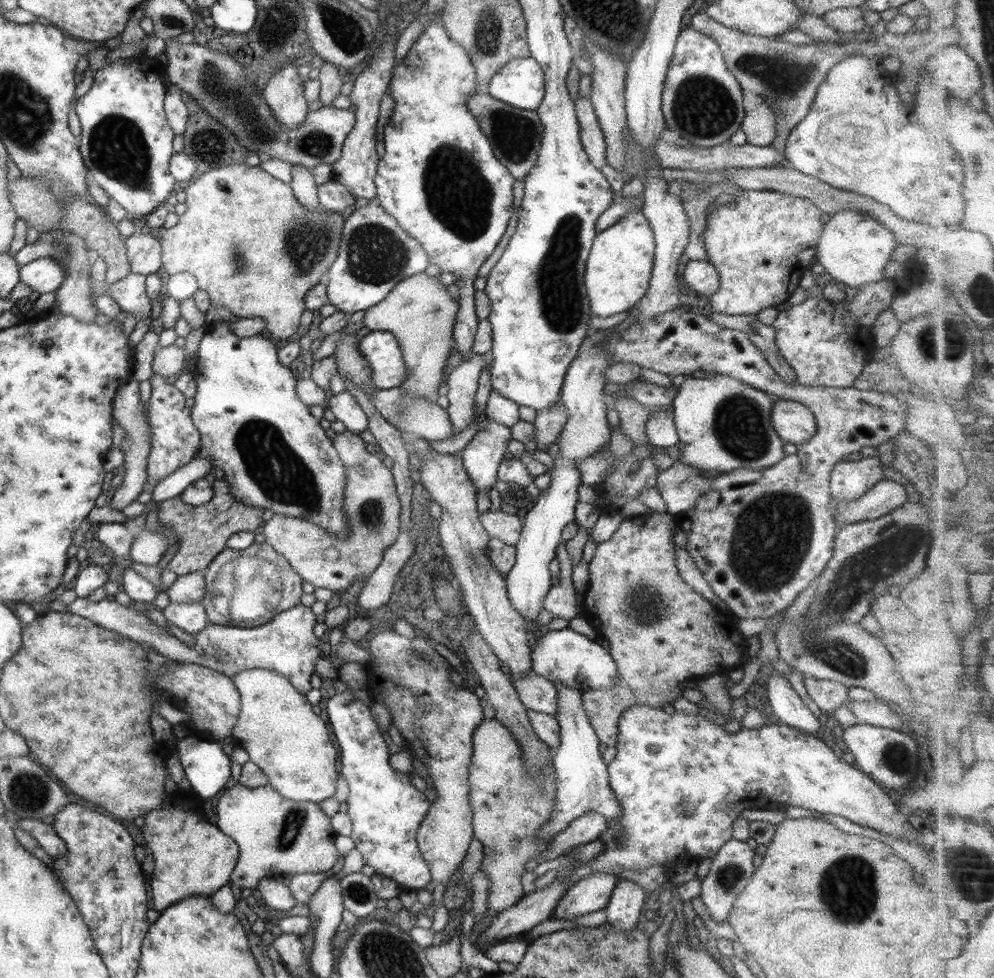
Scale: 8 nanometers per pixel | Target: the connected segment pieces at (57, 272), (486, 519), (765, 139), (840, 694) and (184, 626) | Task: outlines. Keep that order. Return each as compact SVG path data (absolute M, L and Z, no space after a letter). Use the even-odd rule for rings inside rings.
M41 257L27 265L18 267L19 281L27 284L31 290L39 295L54 292L64 282L63 267L57 265L51 257Z
M499 510L486 511L478 515L479 523L489 535L489 538L498 538L507 546L514 546L522 530L521 514L505 514Z
M761 103L753 110L744 113L739 131L746 137L746 144L752 146L769 146L775 137L776 118L773 111Z
M805 676L802 680L807 696L817 705L821 712L830 716L841 704L849 700L849 689L839 682L817 680Z
M200 602L169 603L162 609L166 622L187 634L200 632L208 625L203 605Z

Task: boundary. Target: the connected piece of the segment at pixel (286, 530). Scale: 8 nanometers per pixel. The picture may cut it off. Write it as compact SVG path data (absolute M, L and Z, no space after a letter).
M344 430L341 433L335 432L335 436L331 442L338 454L339 460L341 460L341 464L343 464L343 468L345 468L346 474L342 501L342 512L344 513L346 526L348 527L345 537L335 537L335 535L327 534L317 524L311 524L307 520L292 518L291 516L281 516L279 514L274 514L270 520L265 522L263 534L265 538L264 543L269 544L269 546L272 547L272 550L275 550L275 553L279 554L288 563L288 566L297 573L297 576L301 577L303 582L309 582L314 588L327 588L327 590L331 590L334 593L339 593L341 590L347 590L353 582L367 578L371 572L377 568L379 562L382 560L383 552L396 540L397 535L400 534L402 523L400 522L400 502L396 494L396 487L392 480L390 468L385 467L383 463L381 463L381 460L377 458L377 455L371 450L371 442L369 439L365 436L356 435Z

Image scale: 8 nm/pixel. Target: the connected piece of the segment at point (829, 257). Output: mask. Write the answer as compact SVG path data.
M843 209L824 218L823 230L817 239L816 260L835 281L851 288L882 280L883 269L896 247L893 233L867 213Z

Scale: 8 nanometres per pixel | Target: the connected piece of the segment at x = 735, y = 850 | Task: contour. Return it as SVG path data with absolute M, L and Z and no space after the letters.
M730 838L715 853L711 859L709 870L701 881L700 893L698 894L713 922L723 922L729 918L729 910L731 910L733 901L751 880L756 864L754 850L749 848L745 841Z

